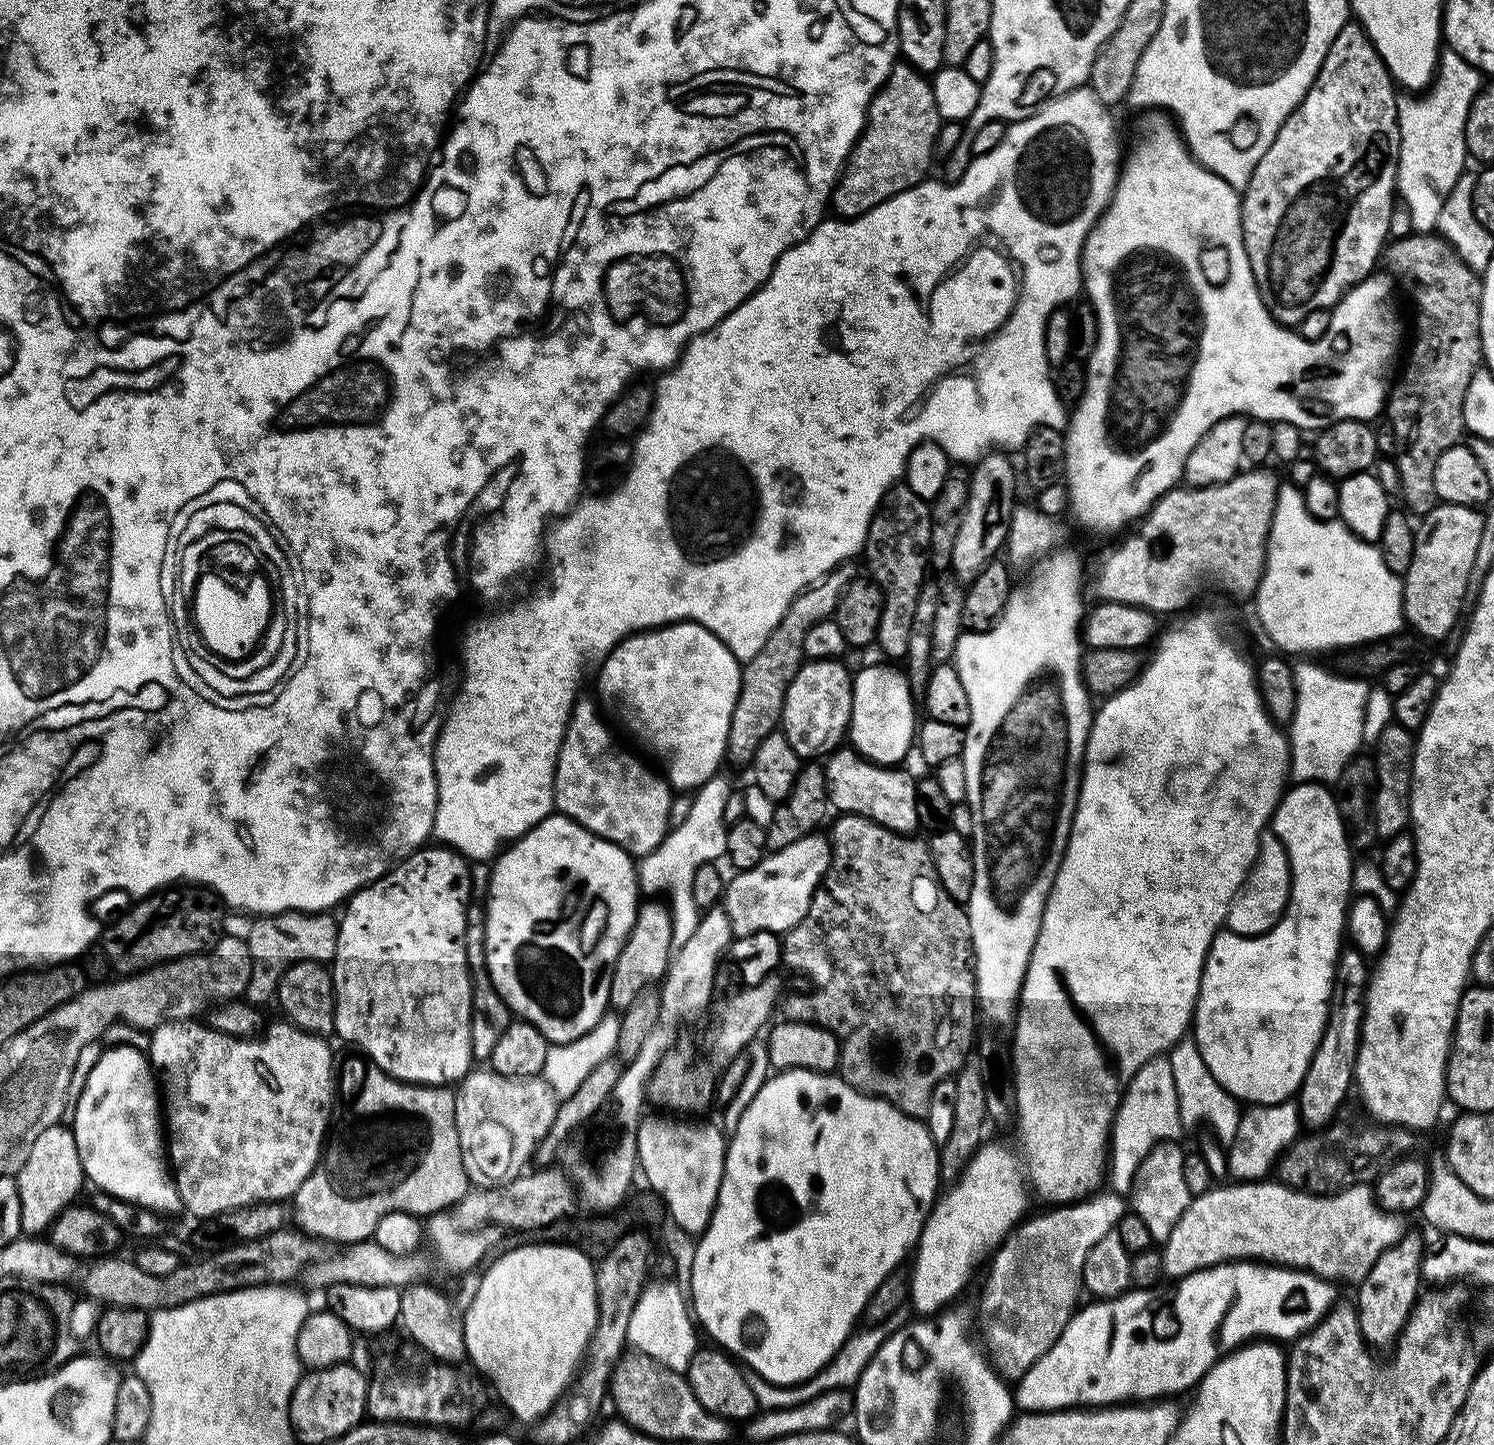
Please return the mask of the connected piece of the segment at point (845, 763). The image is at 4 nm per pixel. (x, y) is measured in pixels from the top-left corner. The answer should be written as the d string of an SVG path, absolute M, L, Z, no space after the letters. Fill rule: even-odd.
M836 750L827 757L826 775L828 777L828 802L837 813L851 814L853 816L864 816L868 820L873 820L875 824L881 824L883 828L888 828L892 832L901 834L912 834L920 828L918 818L918 797L916 797L917 777L912 777L910 773L903 772L900 766L885 766L875 764L865 759L855 750Z

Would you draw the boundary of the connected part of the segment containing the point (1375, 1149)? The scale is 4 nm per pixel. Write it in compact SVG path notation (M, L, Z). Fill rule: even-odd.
M1341 1111L1321 1132L1313 1136L1301 1135L1295 1143L1279 1157L1279 1179L1292 1188L1307 1190L1317 1194L1331 1194L1340 1191L1341 1188L1353 1188L1355 1184L1371 1185L1378 1181L1384 1172L1388 1172L1400 1160L1409 1155L1408 1152L1415 1146L1417 1138L1410 1128L1401 1127L1399 1124L1377 1123L1372 1116L1363 1111Z

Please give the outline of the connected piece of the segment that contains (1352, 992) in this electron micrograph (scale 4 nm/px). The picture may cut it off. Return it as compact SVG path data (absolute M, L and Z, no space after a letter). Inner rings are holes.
M1350 948L1341 955L1338 962L1338 970L1341 978L1342 1006L1340 1008L1340 1017L1335 1017L1333 1023L1329 1025L1329 1029L1325 1032L1323 1039L1320 1041L1319 1049L1317 1050L1311 1065L1308 1068L1307 1076L1304 1081L1301 1081L1301 1088L1298 1093L1298 1100L1305 1108L1305 1117L1322 1118L1324 1122L1331 1121L1343 1107L1342 1102L1345 1100L1349 1090L1352 1090L1354 1084L1354 1070L1357 1055L1359 1053L1360 1042L1362 1039L1362 1021L1364 1011L1364 989L1367 987L1369 979L1368 968L1366 970L1365 957L1362 952L1357 949Z

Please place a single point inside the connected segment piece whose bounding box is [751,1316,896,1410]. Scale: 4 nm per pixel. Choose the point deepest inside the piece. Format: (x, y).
(851, 1359)

